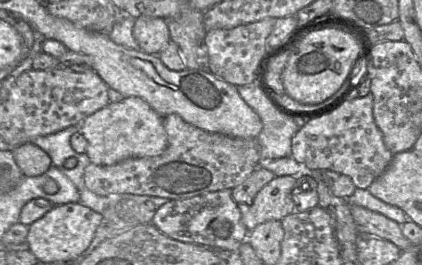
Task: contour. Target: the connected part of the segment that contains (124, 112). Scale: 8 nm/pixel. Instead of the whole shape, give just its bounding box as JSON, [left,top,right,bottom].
[80,97,168,166]

